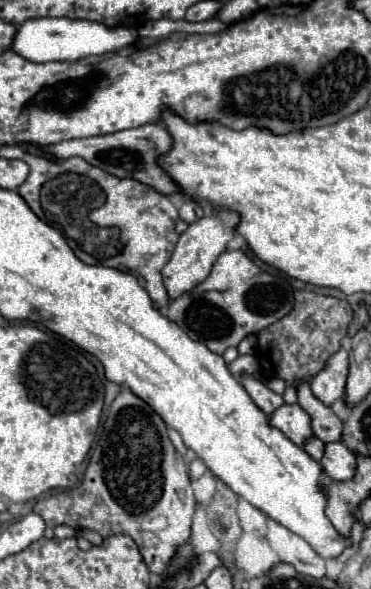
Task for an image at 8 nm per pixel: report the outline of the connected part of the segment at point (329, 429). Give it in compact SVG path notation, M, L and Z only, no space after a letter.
M296 381L294 383L298 389L298 405L304 407L304 411L308 411L308 415L312 417L312 429L314 435L324 441L324 443L334 443L340 441L342 435L342 421L334 415L334 411L320 403L314 393L310 391L310 385L304 381Z

